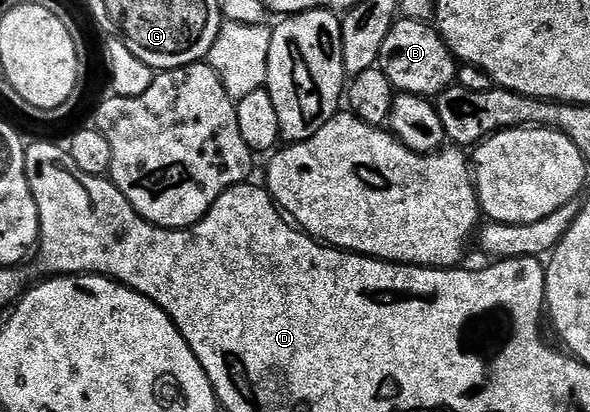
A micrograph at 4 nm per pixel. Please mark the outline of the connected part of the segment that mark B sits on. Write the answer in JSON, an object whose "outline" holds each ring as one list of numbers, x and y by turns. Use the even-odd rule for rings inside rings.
{"outline":[[398,18,395,19,392,30,388,30,384,46,380,46,380,58,376,67,386,75,388,82,392,82,395,93,407,92,436,98,444,89,455,83,460,64,442,41,437,27,429,23]]}

